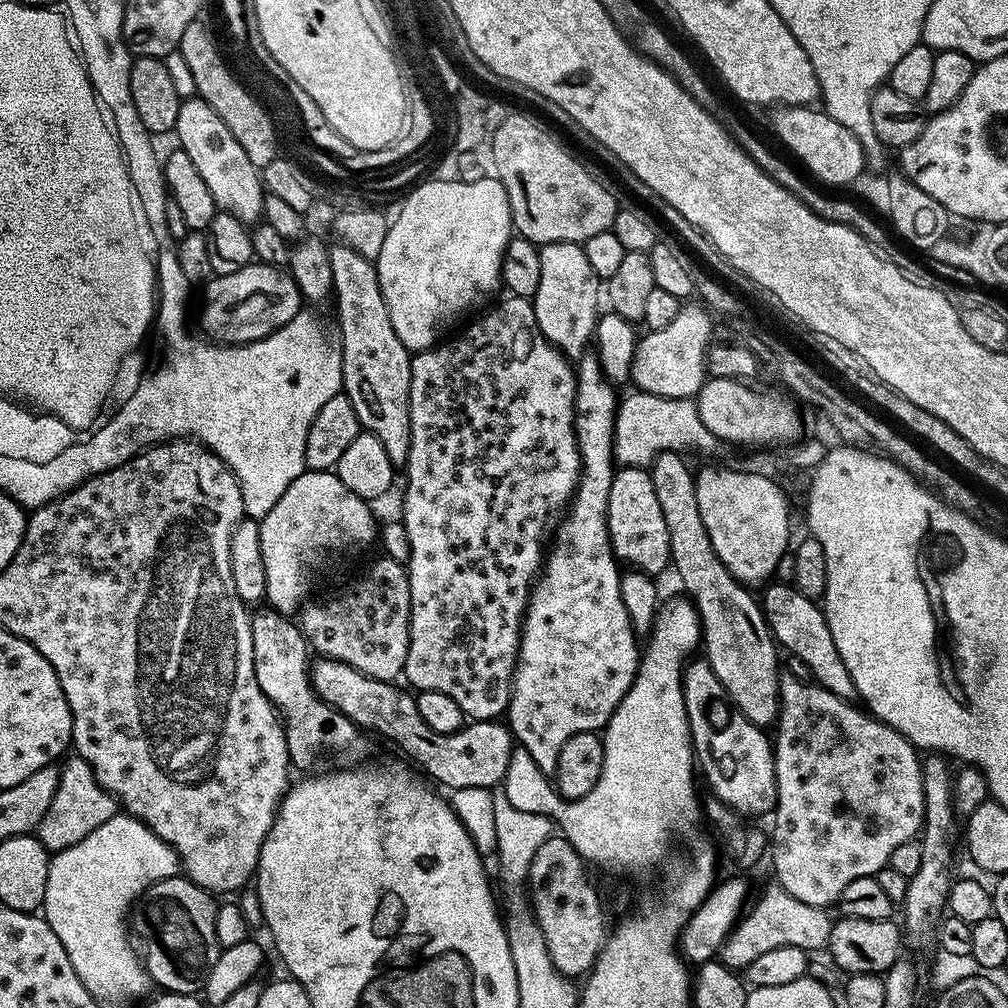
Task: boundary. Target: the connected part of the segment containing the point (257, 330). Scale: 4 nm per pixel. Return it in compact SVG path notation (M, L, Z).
M253 262L242 266L242 270L234 270L234 274L213 275L211 279L204 288L204 309L200 312L200 324L204 327L203 335L221 345L253 344L286 326L286 322L293 320L302 311L302 297L298 286L283 267L275 264Z

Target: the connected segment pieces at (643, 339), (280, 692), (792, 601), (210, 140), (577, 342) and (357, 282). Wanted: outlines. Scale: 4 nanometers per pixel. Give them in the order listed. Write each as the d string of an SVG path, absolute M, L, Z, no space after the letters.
M685 303L670 326L662 326L662 330L653 332L645 331L637 339L630 380L636 383L639 391L670 399L692 398L699 393L706 379L708 343L714 335L713 317L700 308Z
M260 606L251 613L252 637L254 638L254 674L262 694L274 705L284 726L284 737L288 743L288 759L293 769L301 768L301 773L312 774L317 770L354 768L369 759L368 740L361 729L350 718L334 710L312 689L310 675L310 645L300 633L299 627L292 624L287 615L271 606Z
M772 582L763 592L764 620L768 623L768 629L777 645L783 651L785 648L788 656L802 658L802 662L810 666L812 680L820 687L830 690L830 694L838 698L855 701L857 694L854 678L850 678L850 670L846 670L846 662L842 662L842 654L838 654L838 646L834 646L834 638L830 635L830 626L826 622L821 605L809 596L803 596L791 583Z
M184 98L180 102L178 122L174 129L174 136L180 139L177 140L178 146L186 154L190 154L190 162L194 162L198 174L202 174L210 194L214 194L217 209L238 218L246 225L255 225L264 214L266 189L261 169L250 162L238 138L230 134L226 122L222 122L222 118L214 114L212 107L205 100L191 99Z
M550 243L540 248L541 277L538 290L532 297L535 318L539 329L552 345L570 360L579 359L587 351L586 344L595 335L596 323L600 317L600 304L602 306L602 281L594 274L594 270L587 261L584 249L574 243Z
M337 243L337 248L333 247L330 251L330 262L332 263L332 291L334 293L334 304L336 300L336 320L340 323L340 340L338 339L338 351L340 357L344 359L342 362L342 374L344 375L343 395L350 398L350 402L354 406L354 414L358 414L358 422L363 431L374 434L374 438L378 438L378 442L382 442L383 449L390 458L390 462L394 466L407 465L408 455L410 454L410 406L408 399L410 398L410 370L412 369L412 356L406 346L402 346L402 342L398 338L398 334L394 334L394 326L390 326L390 310L386 310L386 298L382 298L382 286L378 282L378 274L376 273L375 263L367 260L360 253L356 253L354 249L349 248L347 244Z

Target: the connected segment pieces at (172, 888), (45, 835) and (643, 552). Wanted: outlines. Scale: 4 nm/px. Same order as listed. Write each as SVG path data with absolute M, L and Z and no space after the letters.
M177 874L147 888L132 905L130 932L144 969L157 989L187 996L203 989L222 951L218 934L214 934L218 904L212 900L213 893Z
M75 754L69 755L60 769L58 790L36 831L37 839L52 854L74 846L118 812L116 800L94 778L93 770L85 759Z
M620 466L615 469L608 503L608 533L612 552L621 565L647 574L657 574L664 567L669 567L672 558L670 534L666 530L666 518L662 518L662 506L658 506L652 474L647 467Z

